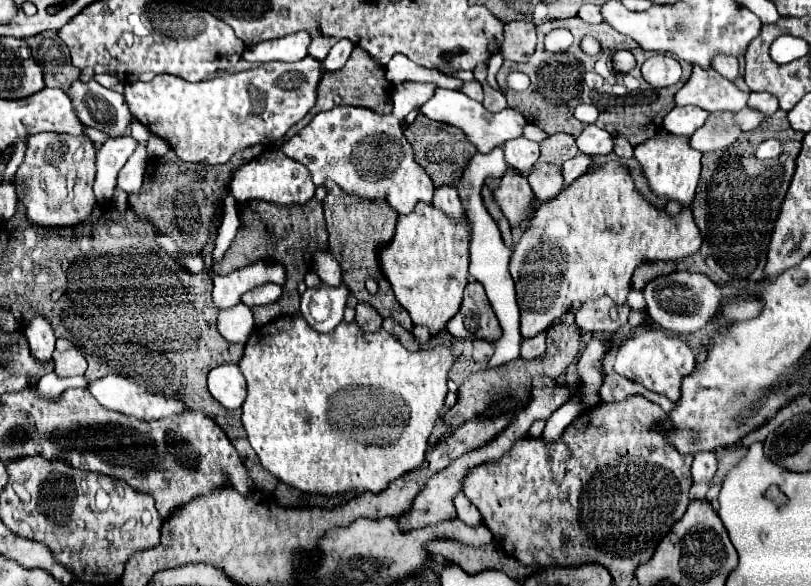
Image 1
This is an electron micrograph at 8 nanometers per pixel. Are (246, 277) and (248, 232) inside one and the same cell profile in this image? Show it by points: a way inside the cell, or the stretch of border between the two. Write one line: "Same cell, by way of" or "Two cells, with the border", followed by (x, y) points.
Two cells, with the border (219, 275), (226, 276), (231, 274), (231, 272), (236, 272), (241, 268), (255, 264), (255, 262), (268, 261), (271, 264), (275, 263)

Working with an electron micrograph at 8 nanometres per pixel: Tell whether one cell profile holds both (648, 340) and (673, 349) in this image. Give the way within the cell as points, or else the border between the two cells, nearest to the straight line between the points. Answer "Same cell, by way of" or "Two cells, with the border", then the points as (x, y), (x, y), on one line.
Same cell, by way of (660, 338)

